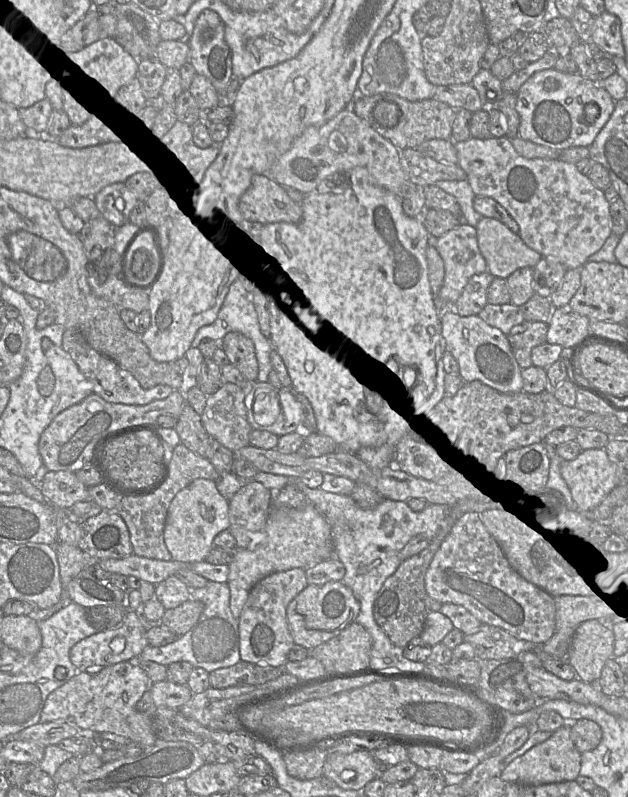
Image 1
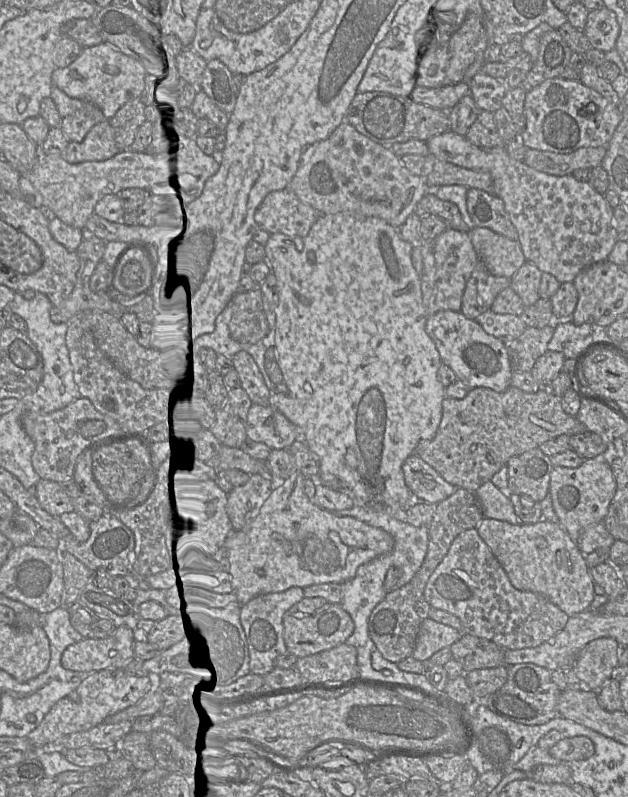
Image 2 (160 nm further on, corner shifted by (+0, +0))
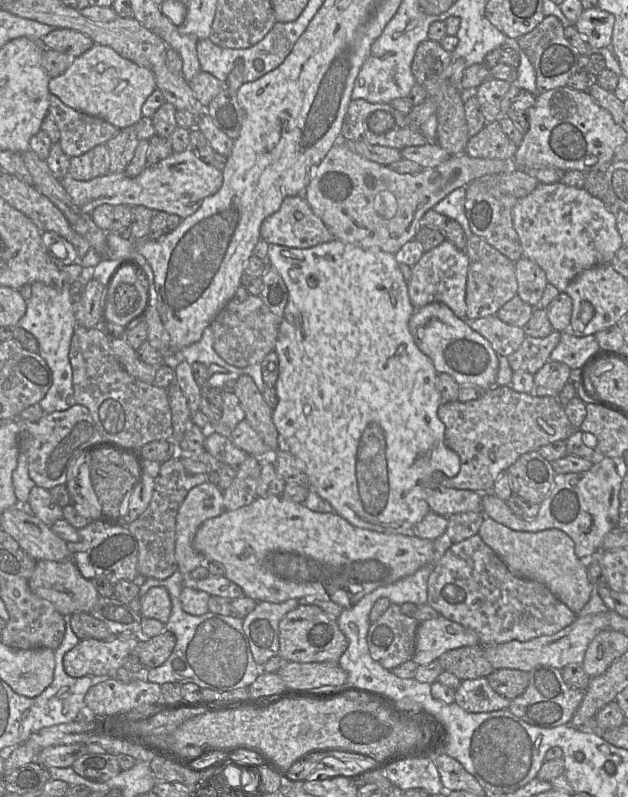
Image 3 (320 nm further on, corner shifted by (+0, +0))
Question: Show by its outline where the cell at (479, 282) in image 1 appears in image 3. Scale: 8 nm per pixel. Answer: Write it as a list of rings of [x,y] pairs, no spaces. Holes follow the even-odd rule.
[[[475,234],[467,238],[465,253],[469,259],[465,298],[466,317],[477,319],[496,315],[506,302],[518,295],[515,262]]]

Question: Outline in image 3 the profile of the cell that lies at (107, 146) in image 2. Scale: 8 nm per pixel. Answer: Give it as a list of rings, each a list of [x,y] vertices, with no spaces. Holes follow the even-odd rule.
[[[100,144],[70,159],[68,174],[79,181],[89,181],[109,174],[110,155],[106,144]]]

